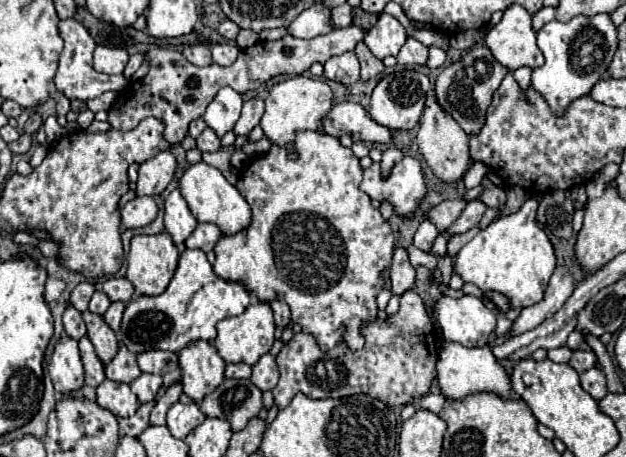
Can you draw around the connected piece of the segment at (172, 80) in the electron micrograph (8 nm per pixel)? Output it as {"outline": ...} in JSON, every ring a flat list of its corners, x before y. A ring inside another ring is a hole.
{"outline":[[356,26,338,28,326,36,318,36,312,40,300,40,290,34,286,34,280,40,270,42,258,42,246,50,240,52,238,60,230,66,218,66,210,64,206,68,198,68,190,64,178,50,172,48,152,48,144,54,144,62,150,64,148,74,136,82,132,82,128,88,124,88,118,94,118,100,108,110,108,122,112,128,128,132,134,130,144,118,154,116,162,120,164,124,164,140,174,148,180,146,188,132,188,124,196,118,200,118,212,102,212,98,218,94,220,88,230,86,238,94,246,94,250,90,256,90,260,84,270,80,272,76,286,74,286,76,298,76,306,72,314,62,326,62,330,56,344,54,348,50,354,50,358,42,364,38,364,30]]}

